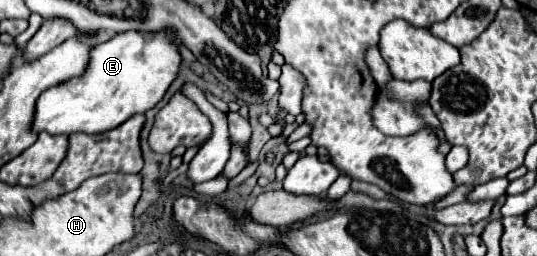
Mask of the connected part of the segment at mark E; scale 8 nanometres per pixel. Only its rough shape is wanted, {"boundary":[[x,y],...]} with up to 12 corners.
{"boundary":[[117,33],[41,93],[31,131],[93,135],[153,109],[179,71],[165,33]]}

